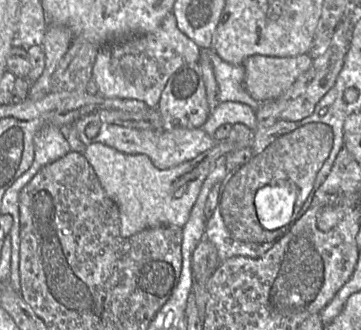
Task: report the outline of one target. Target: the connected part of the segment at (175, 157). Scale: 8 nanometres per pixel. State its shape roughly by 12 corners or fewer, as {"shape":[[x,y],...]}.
{"shape":[[96,124],[92,140],[146,155],[159,170],[214,147],[203,127]]}

